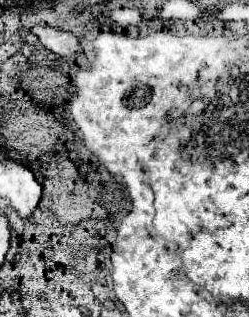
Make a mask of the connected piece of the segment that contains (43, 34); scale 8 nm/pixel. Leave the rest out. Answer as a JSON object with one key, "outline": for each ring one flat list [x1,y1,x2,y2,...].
{"outline":[[41,25,31,27,31,33,39,37,39,41,43,43,45,49,49,49,57,55,69,55,69,53,79,51,79,41,73,33,67,33,61,29,51,29,51,27,41,27]]}

